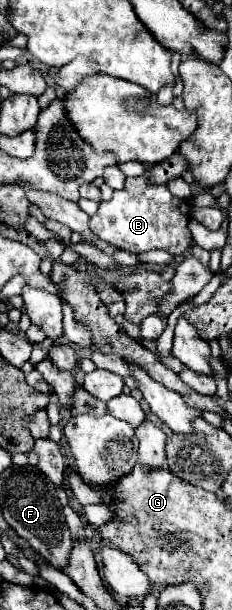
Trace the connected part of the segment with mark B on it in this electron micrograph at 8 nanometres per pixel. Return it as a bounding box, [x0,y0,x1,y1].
[91,168,191,256]

